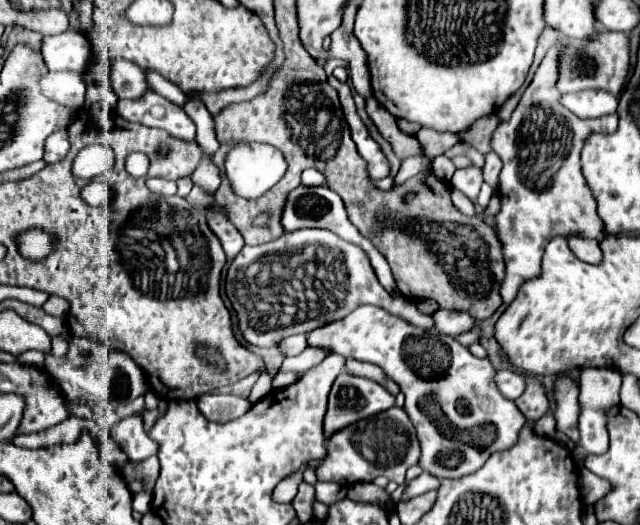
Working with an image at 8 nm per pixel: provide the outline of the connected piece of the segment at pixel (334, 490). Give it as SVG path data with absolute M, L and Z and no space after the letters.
M321 481L315 483L315 499L325 505L331 505L331 503L343 499L345 495L347 495L347 489L337 483L321 483Z

